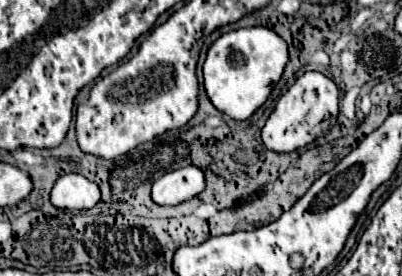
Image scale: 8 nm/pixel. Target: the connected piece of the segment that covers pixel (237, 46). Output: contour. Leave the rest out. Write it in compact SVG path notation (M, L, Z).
M265 26L231 30L217 38L209 48L203 64L205 90L217 110L233 120L247 120L257 108L265 104L273 86L281 80L281 74L289 62L287 42Z

